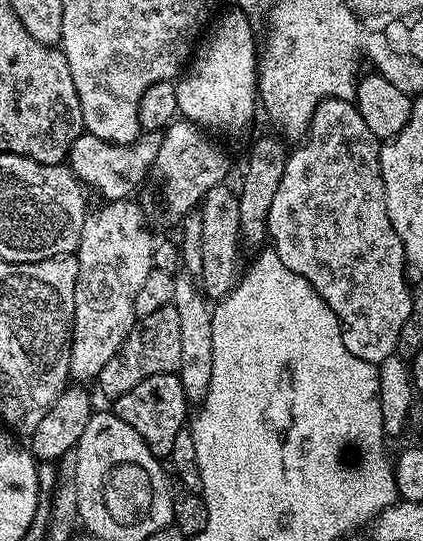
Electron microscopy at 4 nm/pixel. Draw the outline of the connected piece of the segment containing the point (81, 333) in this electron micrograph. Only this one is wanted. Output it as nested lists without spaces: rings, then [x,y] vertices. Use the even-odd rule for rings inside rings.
[[[126,199],[124,201],[105,201],[102,209],[97,209],[86,216],[83,223],[83,235],[81,242],[75,254],[77,266],[79,266],[79,275],[75,283],[75,319],[73,320],[73,342],[71,343],[71,363],[69,364],[69,375],[74,382],[77,383],[93,383],[96,382],[99,371],[103,371],[103,367],[107,367],[107,359],[111,359],[119,351],[119,347],[127,339],[127,335],[133,330],[135,324],[135,295],[139,291],[139,287],[143,287],[147,275],[154,268],[153,266],[153,249],[155,246],[155,238],[149,234],[149,229],[145,226],[145,213],[136,205],[136,200]]]

